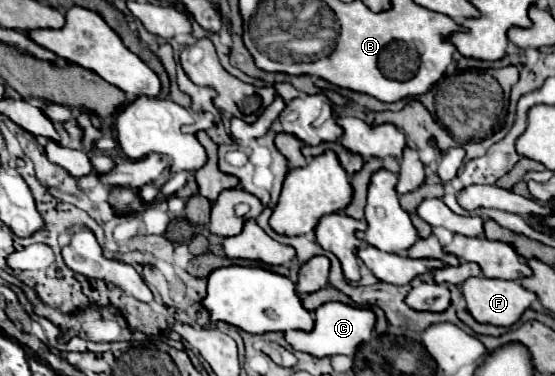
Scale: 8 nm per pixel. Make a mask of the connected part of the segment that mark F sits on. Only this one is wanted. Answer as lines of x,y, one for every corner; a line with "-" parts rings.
469,277
463,283
463,295
467,301
469,313
479,321
487,325
499,325
499,327
511,327
519,321
523,311
537,299
533,291
523,289
519,281
505,281
505,279
489,279
489,277

